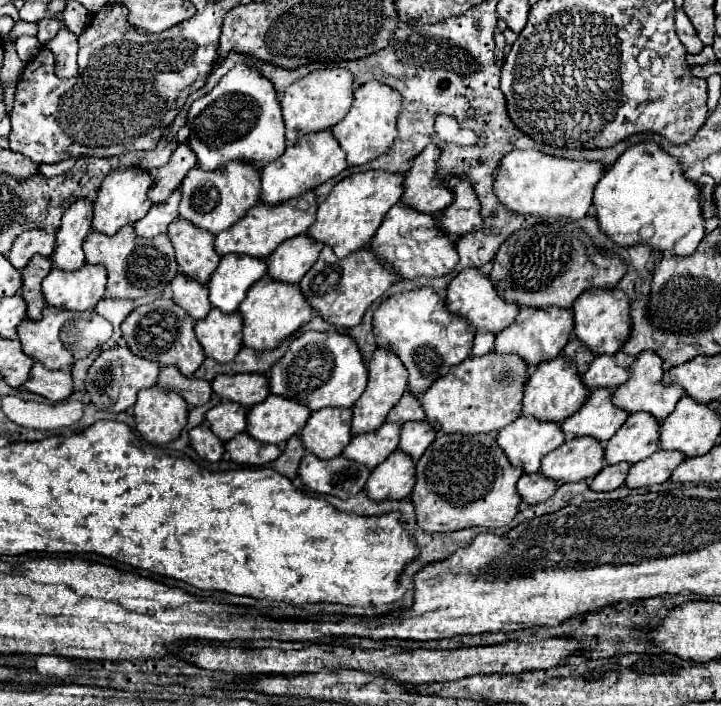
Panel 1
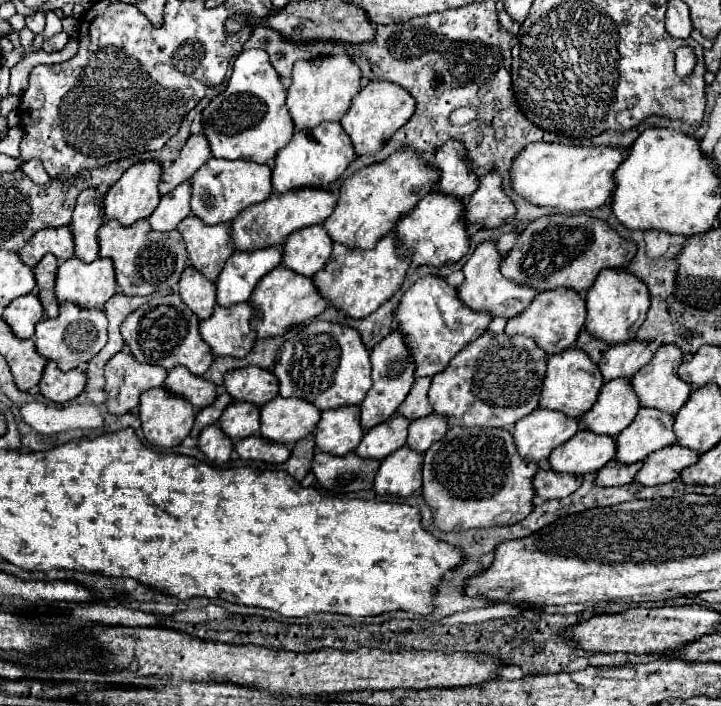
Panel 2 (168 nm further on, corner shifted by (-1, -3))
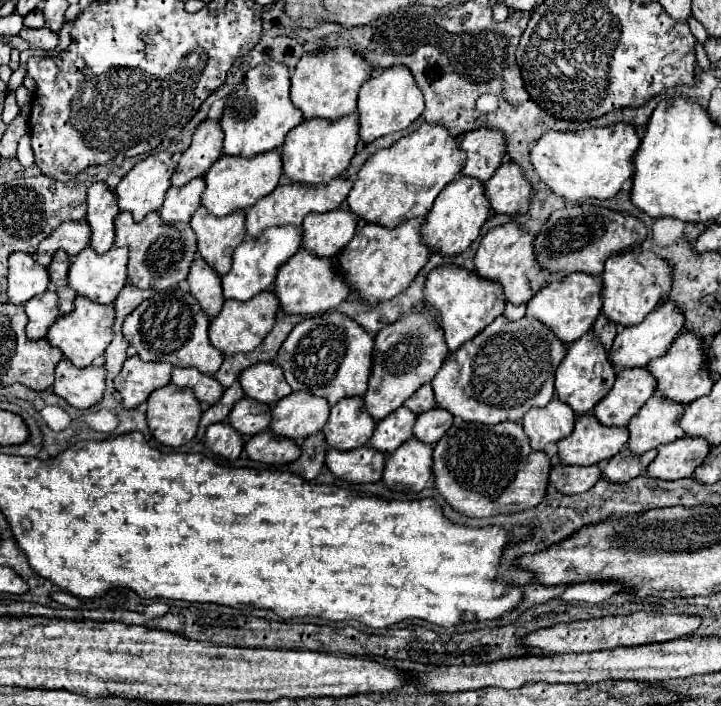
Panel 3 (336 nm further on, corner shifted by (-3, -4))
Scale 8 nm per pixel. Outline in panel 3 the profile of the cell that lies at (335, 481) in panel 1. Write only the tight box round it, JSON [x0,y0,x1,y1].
[325,446,385,484]

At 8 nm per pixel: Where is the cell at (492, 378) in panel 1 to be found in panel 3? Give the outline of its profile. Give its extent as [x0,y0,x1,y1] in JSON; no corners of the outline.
[431,316,565,422]

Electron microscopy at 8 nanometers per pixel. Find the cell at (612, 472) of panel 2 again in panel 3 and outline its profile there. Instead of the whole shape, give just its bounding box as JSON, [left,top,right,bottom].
[603,448,657,482]

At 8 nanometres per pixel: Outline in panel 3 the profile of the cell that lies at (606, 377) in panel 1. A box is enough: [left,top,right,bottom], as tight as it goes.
[609,300,683,368]

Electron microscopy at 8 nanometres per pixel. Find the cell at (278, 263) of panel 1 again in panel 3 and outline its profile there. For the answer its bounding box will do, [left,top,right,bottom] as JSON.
[303,202,361,258]

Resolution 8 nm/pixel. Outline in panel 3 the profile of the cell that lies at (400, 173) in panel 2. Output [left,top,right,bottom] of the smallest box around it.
[347,124,465,226]

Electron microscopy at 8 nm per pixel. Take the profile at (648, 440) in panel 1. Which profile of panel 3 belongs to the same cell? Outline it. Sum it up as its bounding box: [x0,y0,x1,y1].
[627,396,685,454]

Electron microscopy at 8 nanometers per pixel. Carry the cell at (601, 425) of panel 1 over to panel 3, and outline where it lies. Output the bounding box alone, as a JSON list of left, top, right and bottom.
[593,368,657,426]

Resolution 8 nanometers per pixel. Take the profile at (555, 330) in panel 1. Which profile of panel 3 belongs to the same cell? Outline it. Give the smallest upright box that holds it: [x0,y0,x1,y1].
[527,272,603,344]

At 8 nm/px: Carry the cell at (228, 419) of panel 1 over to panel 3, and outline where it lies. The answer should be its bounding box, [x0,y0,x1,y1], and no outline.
[227,398,271,436]

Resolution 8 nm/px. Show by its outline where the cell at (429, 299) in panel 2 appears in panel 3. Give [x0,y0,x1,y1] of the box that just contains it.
[425,264,505,352]

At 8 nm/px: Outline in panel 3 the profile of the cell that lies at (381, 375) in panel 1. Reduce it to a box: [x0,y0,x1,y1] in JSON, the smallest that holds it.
[365,306,449,422]

